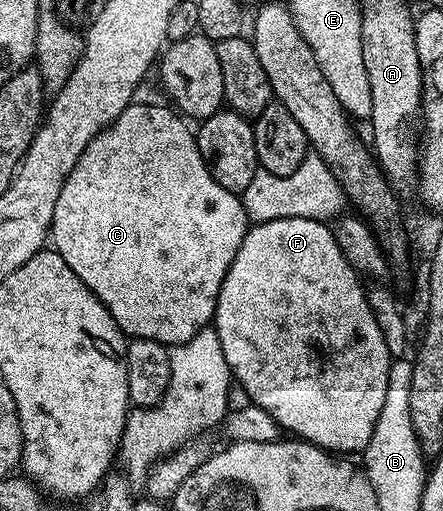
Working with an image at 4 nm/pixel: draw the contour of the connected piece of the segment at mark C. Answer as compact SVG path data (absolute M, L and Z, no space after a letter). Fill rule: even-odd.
M133 101L115 118L111 126L104 127L97 137L93 137L85 153L81 153L77 165L73 165L55 202L49 239L53 250L65 257L65 265L69 265L69 269L73 269L73 273L77 273L77 277L81 277L81 281L89 285L101 305L109 309L113 321L124 335L131 339L148 339L164 345L174 345L189 341L202 327L214 320L221 281L225 281L225 273L229 273L229 265L233 265L233 257L237 257L237 249L241 249L241 241L245 241L249 220L242 198L236 192L225 189L225 185L217 185L217 181L213 181L213 173L209 173L199 152L195 131L187 128L188 124L170 106L158 107L155 103L139 102Z

